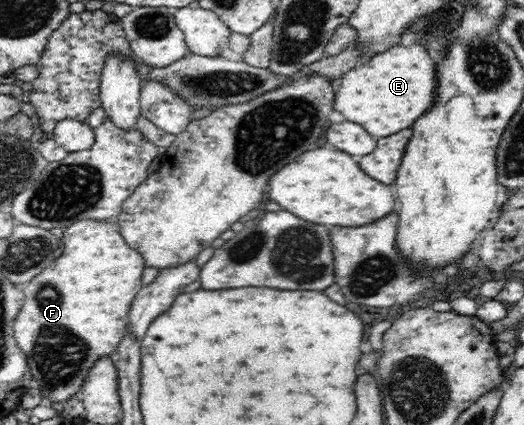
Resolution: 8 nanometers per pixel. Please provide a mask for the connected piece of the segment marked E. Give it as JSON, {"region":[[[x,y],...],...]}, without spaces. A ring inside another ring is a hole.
{"region":[[[417,44],[411,47],[396,45],[394,48],[382,55],[372,57],[370,61],[358,65],[357,68],[346,73],[342,77],[342,85],[336,93],[334,108],[338,110],[348,121],[361,125],[375,138],[394,135],[402,129],[412,127],[413,123],[422,117],[434,103],[436,103],[438,67],[430,58],[427,49]]]}

